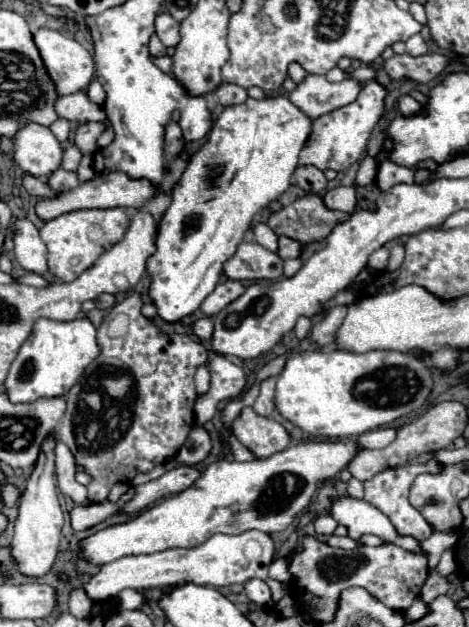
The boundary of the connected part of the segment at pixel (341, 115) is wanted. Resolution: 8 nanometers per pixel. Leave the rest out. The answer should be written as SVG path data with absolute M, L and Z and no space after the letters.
M370 80L370 82L364 82L364 88L358 96L358 100L354 100L352 104L348 104L344 108L338 108L330 114L316 118L310 140L306 142L304 150L300 152L300 166L316 166L320 170L332 168L336 172L342 172L342 170L346 170L346 164L348 164L348 168L352 164L356 164L362 158L366 142L384 112L384 98L386 98L384 86L378 84L376 80Z

